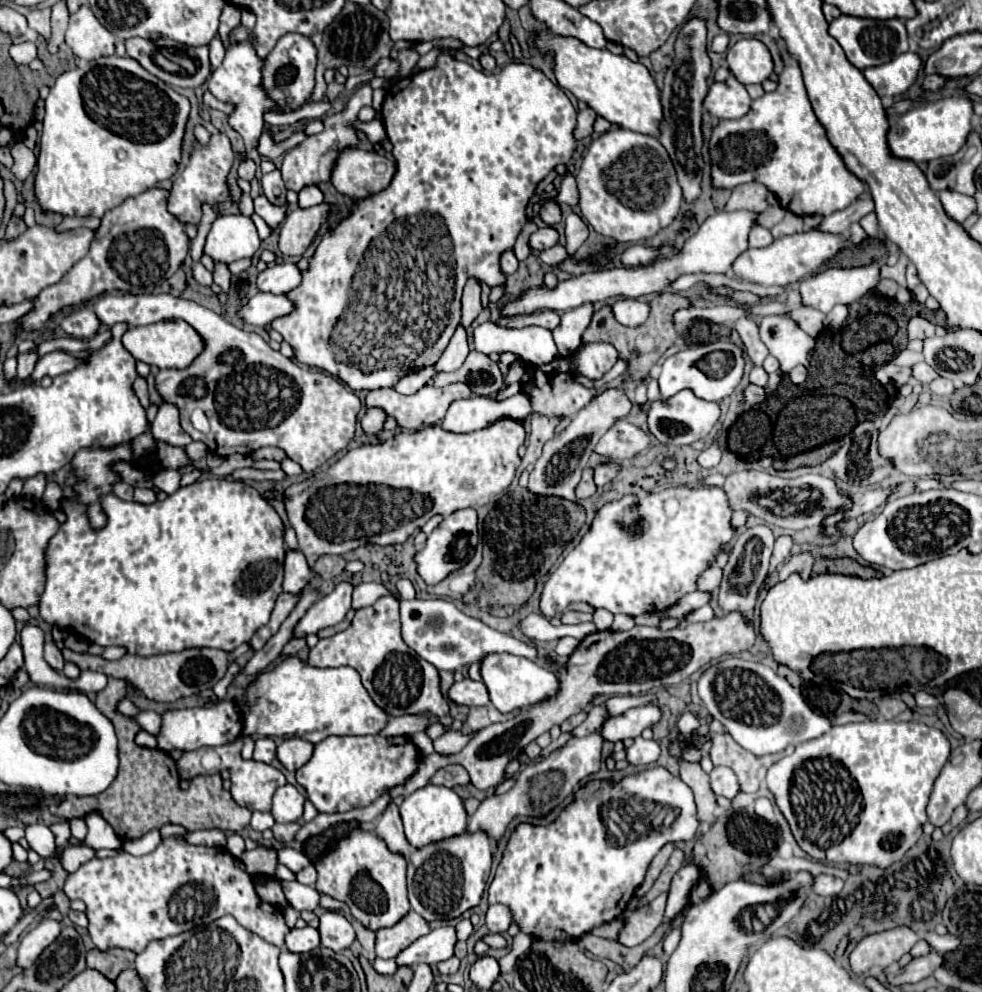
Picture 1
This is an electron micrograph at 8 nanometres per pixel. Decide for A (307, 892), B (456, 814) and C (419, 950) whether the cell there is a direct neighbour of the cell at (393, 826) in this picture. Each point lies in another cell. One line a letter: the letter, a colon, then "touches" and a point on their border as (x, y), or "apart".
A: apart
B: touches (403, 828)
C: apart

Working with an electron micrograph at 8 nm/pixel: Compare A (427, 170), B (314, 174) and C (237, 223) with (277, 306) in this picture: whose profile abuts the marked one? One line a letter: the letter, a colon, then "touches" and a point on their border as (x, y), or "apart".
A: touches (288, 312)
B: apart
C: apart

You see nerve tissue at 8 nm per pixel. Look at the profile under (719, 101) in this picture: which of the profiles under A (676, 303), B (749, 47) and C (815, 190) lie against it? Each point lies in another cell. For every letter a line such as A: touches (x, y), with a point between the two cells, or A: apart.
A: apart
B: touches (738, 80)
C: touches (739, 117)

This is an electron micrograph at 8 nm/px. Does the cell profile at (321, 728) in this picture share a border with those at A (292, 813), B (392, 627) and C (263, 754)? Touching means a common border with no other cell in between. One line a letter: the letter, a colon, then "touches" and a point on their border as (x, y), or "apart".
A: apart
B: touches (360, 681)
C: touches (268, 736)

